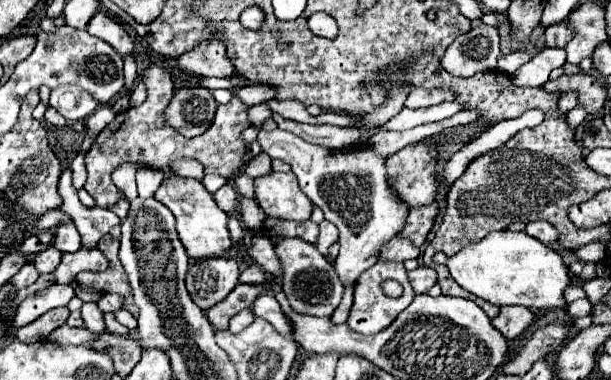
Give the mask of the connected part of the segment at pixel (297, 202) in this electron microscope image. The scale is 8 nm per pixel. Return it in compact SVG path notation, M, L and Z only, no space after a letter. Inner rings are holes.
M269 172L253 182L257 204L267 216L295 222L311 218L313 202L301 192L293 172Z

